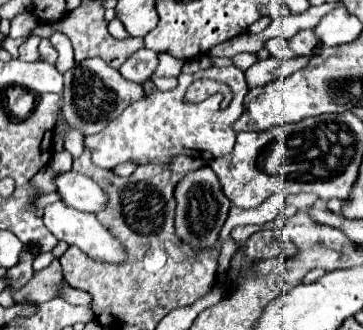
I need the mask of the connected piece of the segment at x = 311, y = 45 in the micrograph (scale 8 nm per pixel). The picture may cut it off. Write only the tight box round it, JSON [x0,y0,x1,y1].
[291,30,319,56]

